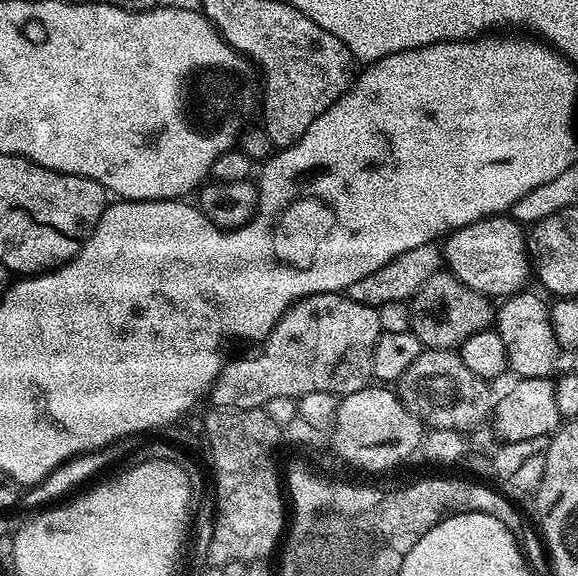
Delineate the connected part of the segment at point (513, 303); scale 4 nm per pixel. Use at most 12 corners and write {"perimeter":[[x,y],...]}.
{"perimeter":[[511,293],[496,328],[515,378],[550,377],[560,350],[547,302]]}

